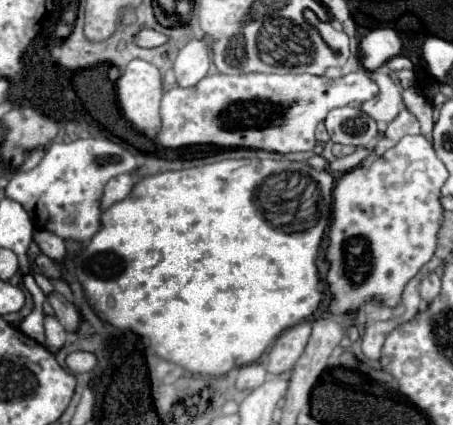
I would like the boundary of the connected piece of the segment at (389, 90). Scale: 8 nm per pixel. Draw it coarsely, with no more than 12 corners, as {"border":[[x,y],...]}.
{"border":[[371,73],[381,93],[363,111],[389,123],[403,109],[399,83],[389,73]]}

